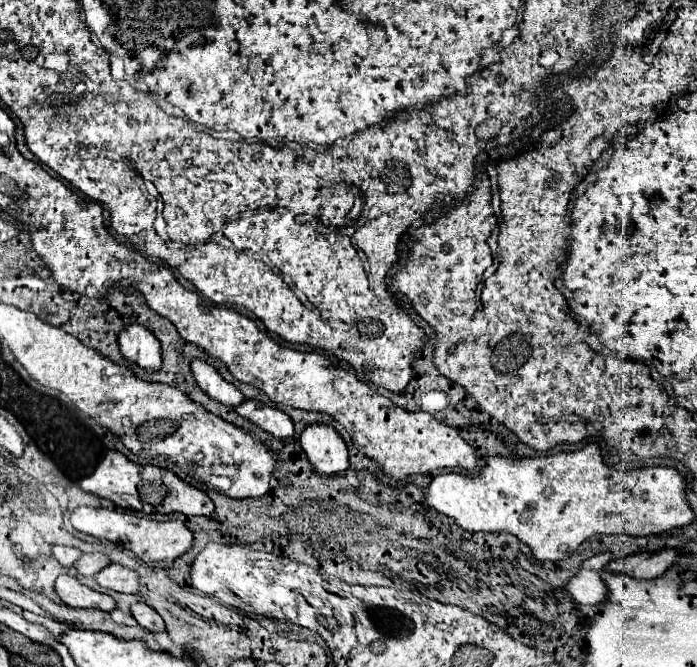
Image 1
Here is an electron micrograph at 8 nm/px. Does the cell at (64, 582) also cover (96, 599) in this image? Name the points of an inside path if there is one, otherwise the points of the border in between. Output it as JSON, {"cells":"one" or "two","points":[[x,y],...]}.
{"cells":"one","points":[[80,594]]}

